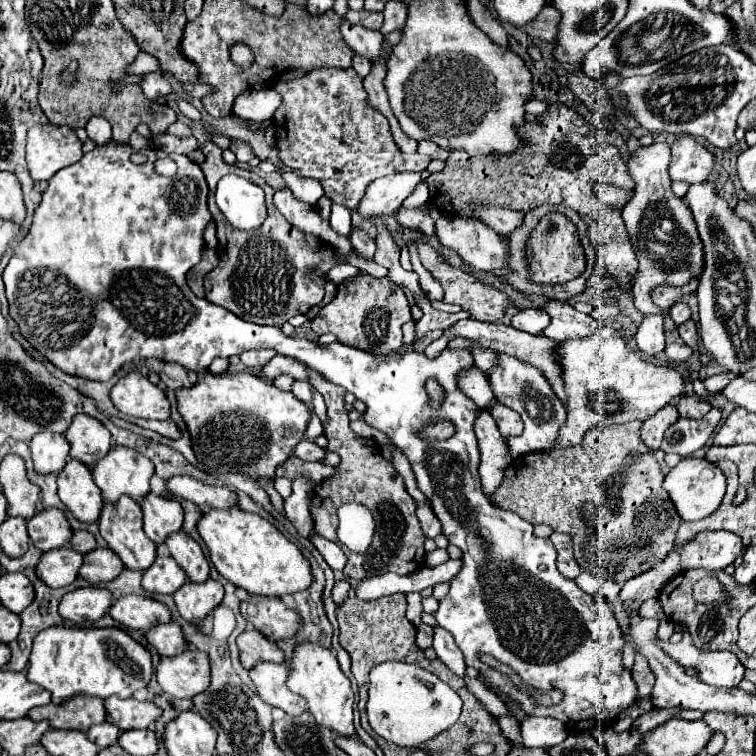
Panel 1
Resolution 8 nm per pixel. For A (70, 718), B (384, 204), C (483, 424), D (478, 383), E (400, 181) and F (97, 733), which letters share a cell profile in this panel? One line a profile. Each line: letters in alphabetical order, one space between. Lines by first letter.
A
B E
C
D
F

